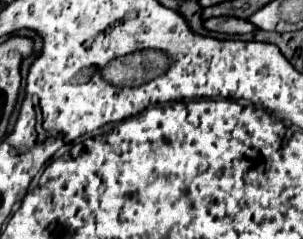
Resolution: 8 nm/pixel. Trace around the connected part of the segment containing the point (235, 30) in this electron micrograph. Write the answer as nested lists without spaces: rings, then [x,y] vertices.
[[[226,16],[204,20],[204,28],[210,30],[210,32],[222,32],[222,34],[248,34],[248,32],[254,32],[254,30],[256,30],[256,28],[254,28],[250,22],[246,22],[246,20],[226,18]]]

